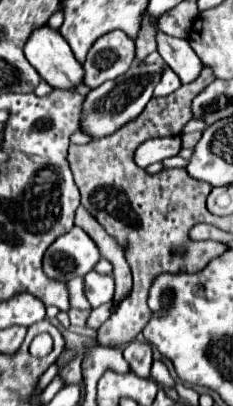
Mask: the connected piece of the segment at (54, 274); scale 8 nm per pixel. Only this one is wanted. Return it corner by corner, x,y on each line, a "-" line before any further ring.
74,227
48,247
44,255
44,271
56,281
68,281
84,277
98,261
100,251
96,243
80,227

